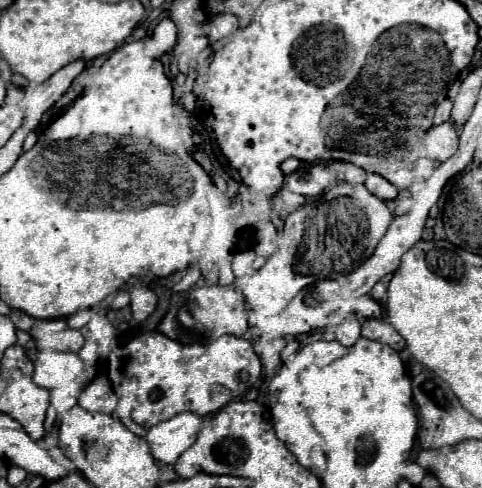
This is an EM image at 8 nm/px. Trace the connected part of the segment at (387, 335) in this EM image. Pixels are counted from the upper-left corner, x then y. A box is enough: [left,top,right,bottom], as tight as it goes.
[362,318,406,350]

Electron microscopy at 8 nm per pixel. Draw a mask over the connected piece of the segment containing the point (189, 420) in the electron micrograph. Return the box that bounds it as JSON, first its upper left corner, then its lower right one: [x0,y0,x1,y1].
[146,414,202,464]

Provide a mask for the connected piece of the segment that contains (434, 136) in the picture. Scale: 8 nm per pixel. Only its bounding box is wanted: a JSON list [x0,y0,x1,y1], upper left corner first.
[424,122,458,162]

